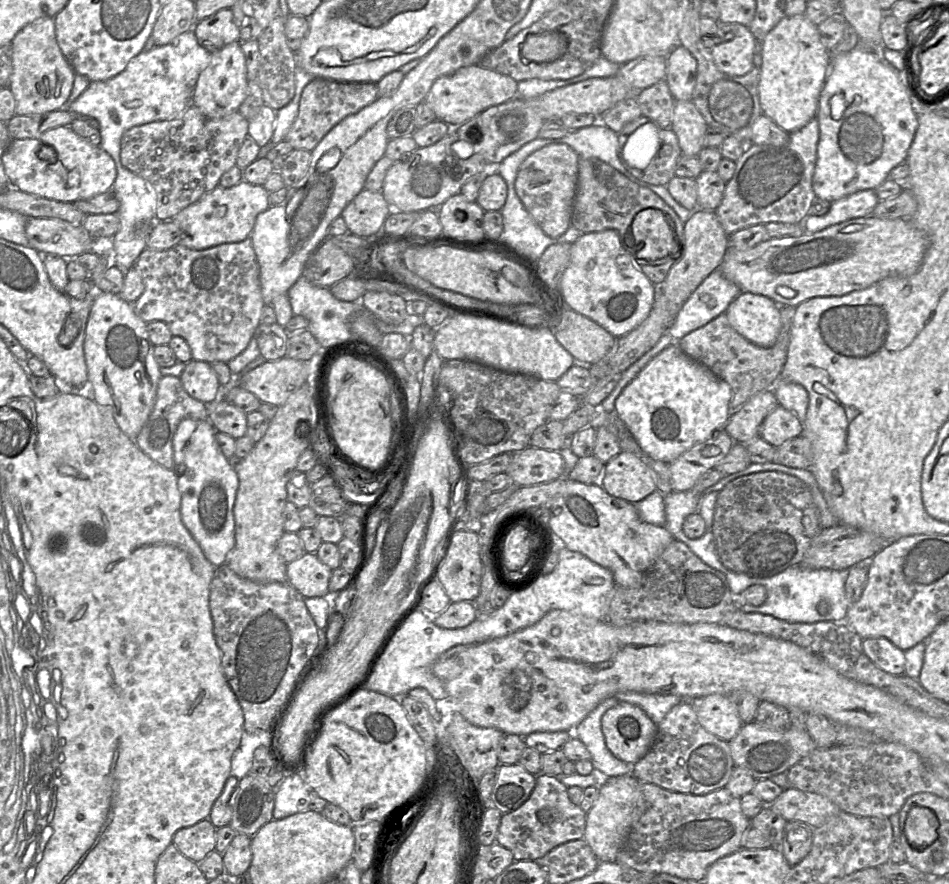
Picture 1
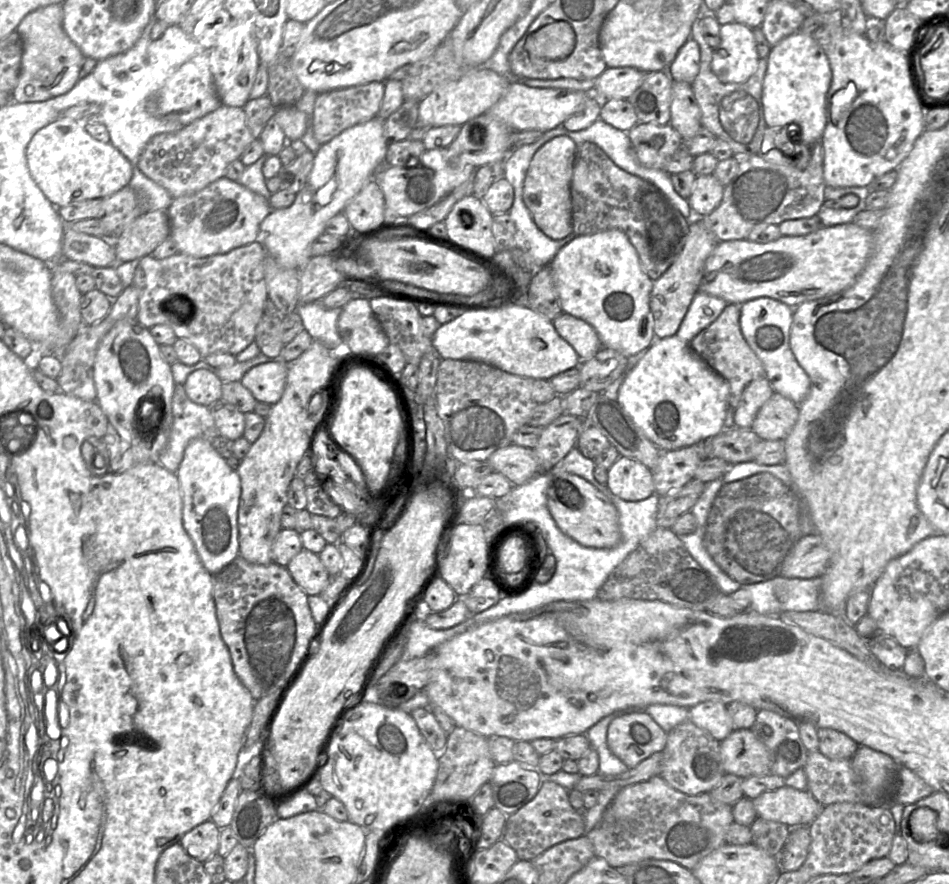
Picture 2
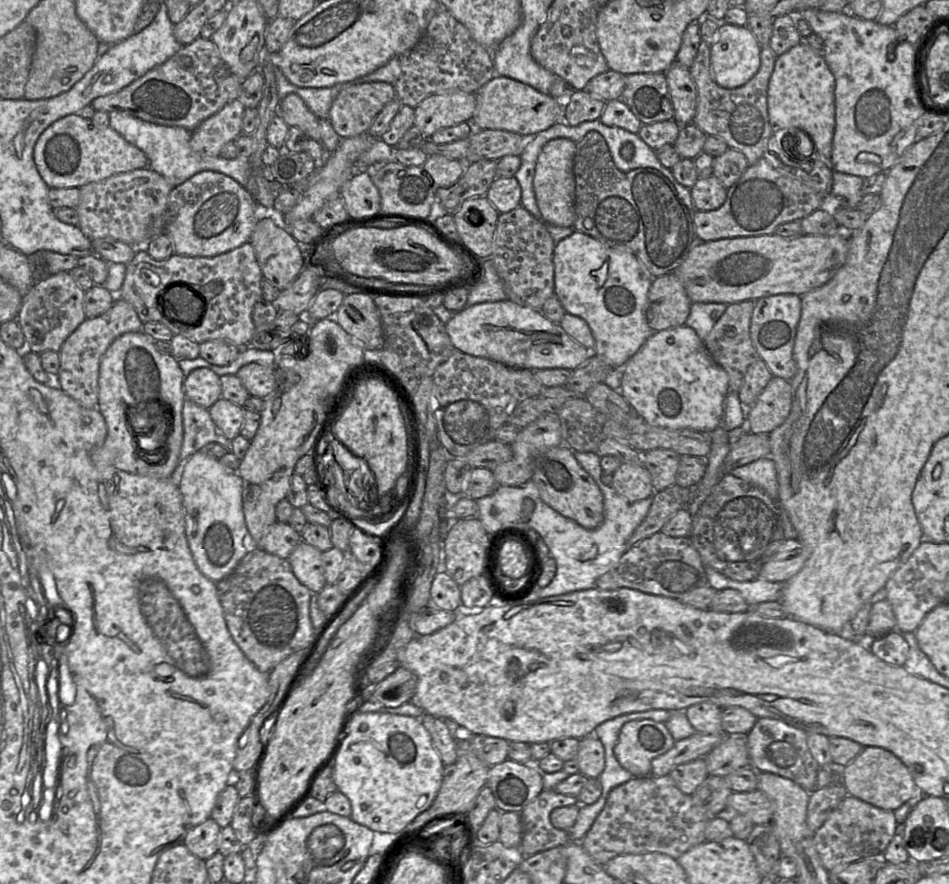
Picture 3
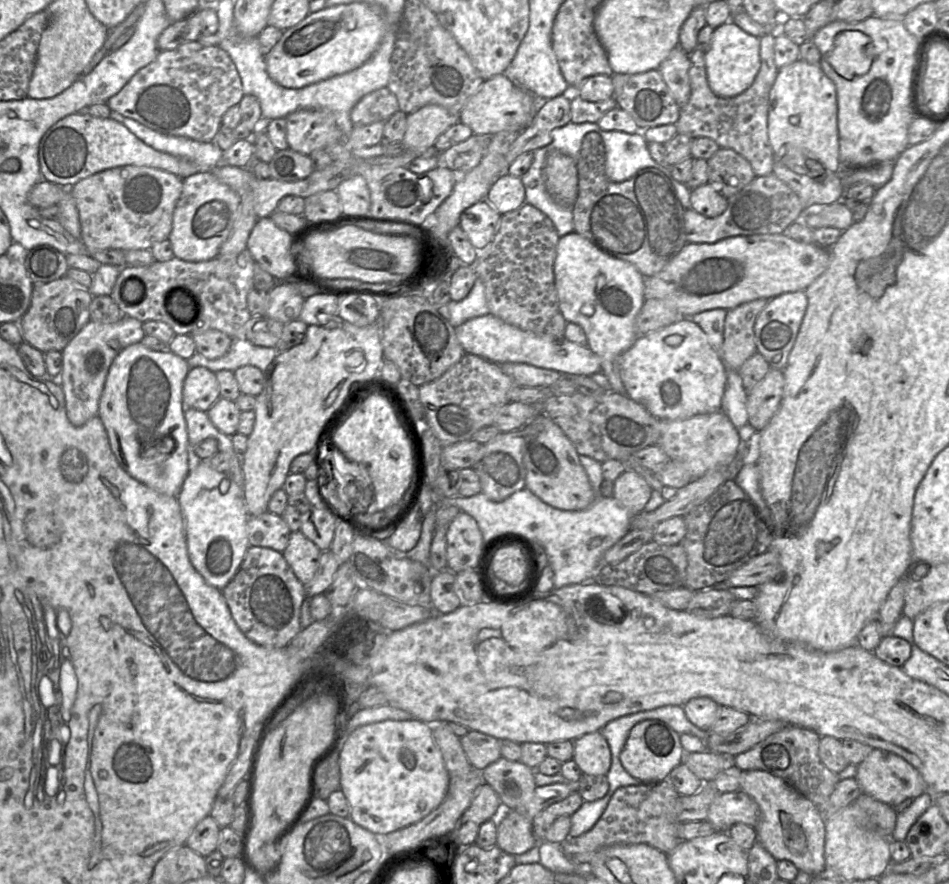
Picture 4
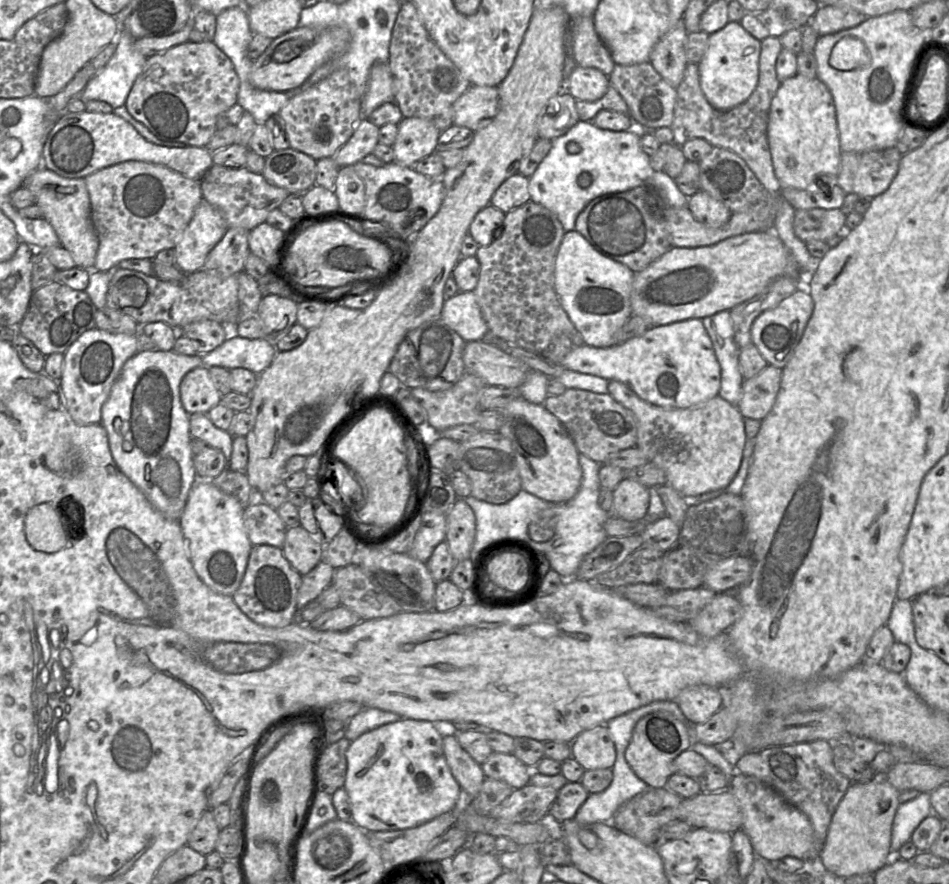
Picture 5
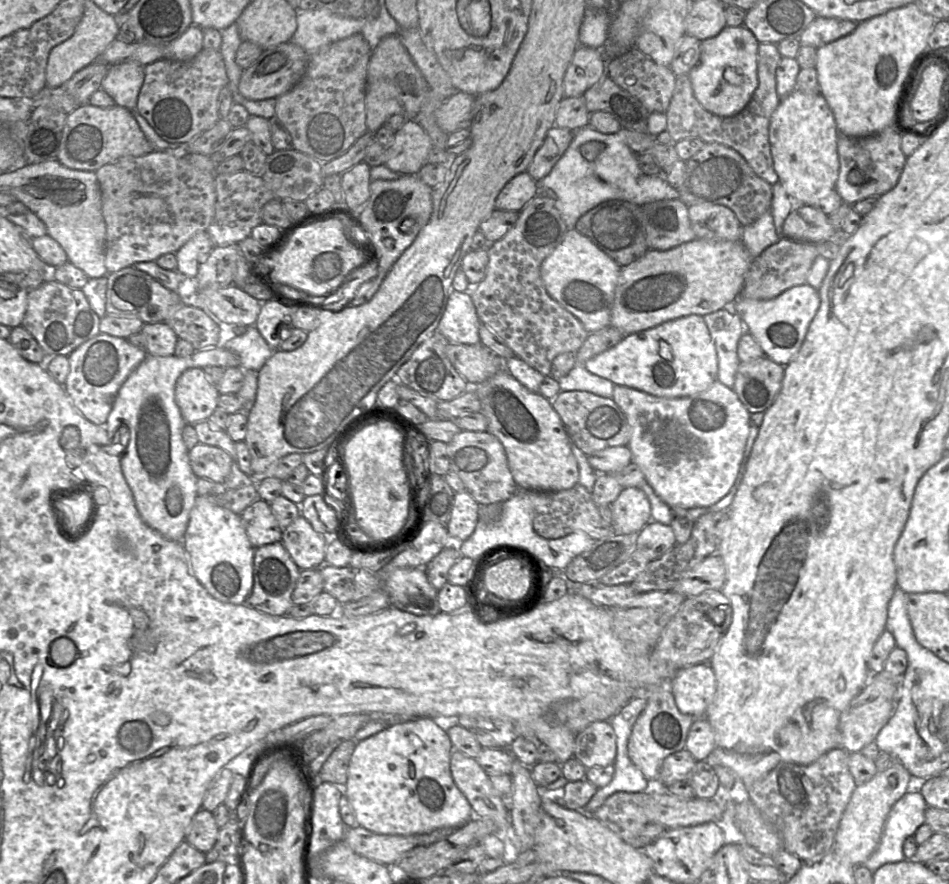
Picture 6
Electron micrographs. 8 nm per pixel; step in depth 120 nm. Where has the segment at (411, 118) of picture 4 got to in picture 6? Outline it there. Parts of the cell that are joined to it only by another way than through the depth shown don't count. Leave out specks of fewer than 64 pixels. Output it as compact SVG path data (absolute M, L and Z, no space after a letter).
M406 120L386 151L385 165L401 175L418 175L432 148L431 138L422 126L415 120Z

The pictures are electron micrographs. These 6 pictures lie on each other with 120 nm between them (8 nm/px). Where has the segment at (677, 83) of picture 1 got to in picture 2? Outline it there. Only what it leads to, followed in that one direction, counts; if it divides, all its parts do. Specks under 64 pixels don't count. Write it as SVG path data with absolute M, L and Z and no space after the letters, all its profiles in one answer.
M689 38L677 53L667 73L673 82L692 84L700 70L700 49L697 42Z

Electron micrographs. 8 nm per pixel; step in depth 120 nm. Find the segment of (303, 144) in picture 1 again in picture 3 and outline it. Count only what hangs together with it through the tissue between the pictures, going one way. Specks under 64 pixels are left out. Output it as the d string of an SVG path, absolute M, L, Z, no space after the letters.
M386 82L350 84L340 91L329 110L328 121L342 139L367 133L376 116L384 106L396 98L393 85Z

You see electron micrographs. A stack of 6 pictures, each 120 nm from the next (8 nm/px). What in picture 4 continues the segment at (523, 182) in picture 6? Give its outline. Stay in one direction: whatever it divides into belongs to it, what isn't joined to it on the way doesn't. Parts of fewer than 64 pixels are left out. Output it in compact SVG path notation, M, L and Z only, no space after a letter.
M504 174L491 186L486 200L502 215L521 207L525 187L520 177Z

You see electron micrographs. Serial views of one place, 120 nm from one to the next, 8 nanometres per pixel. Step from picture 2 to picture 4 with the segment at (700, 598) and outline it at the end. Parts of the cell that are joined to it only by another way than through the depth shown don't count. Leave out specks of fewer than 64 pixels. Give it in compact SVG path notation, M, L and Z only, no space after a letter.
M651 540L621 562L604 565L594 577L593 582L601 586L620 586L652 595L684 587L687 566L686 552L681 544L665 545Z

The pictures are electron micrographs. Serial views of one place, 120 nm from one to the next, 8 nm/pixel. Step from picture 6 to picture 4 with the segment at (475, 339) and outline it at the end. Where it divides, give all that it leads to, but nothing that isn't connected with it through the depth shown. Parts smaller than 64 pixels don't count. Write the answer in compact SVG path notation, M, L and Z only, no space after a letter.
M480 278L474 282L470 293L461 301L448 302L449 322L457 327L469 319L490 313L485 295L485 287Z

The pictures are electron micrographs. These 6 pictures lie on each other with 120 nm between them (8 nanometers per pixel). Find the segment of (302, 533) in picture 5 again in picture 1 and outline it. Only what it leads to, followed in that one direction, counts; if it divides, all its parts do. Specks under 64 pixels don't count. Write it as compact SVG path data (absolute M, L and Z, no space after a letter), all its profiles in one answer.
M305 553L301 558L287 564L287 581L292 585L304 598L329 598L332 595L329 591L329 581L332 571L327 565L323 564L315 553Z

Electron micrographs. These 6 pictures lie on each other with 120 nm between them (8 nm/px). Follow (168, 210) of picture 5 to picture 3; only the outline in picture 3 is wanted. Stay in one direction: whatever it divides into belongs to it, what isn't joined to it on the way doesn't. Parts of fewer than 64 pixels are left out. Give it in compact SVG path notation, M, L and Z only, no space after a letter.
M148 167L115 174L102 181L81 186L80 200L75 208L79 217L78 227L90 240L112 238L132 247L143 247L151 239L164 233L164 212L172 189L162 175Z

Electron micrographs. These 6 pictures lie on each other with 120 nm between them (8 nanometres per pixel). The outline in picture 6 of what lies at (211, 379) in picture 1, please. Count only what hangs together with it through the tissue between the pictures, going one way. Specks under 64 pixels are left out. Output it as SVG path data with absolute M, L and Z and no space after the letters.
M202 368L185 370L177 379L175 401L186 423L208 420L218 407L220 393Z

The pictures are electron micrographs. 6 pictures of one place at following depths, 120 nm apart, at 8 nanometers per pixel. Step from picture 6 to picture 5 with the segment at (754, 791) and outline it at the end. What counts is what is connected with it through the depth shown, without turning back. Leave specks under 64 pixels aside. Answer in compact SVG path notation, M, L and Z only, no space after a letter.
M814 740L789 745L768 746L759 751L745 753L739 758L734 768L737 773L753 776L770 786L788 803L807 816L818 842L819 855L833 813L852 783L834 767L832 748L829 742Z

